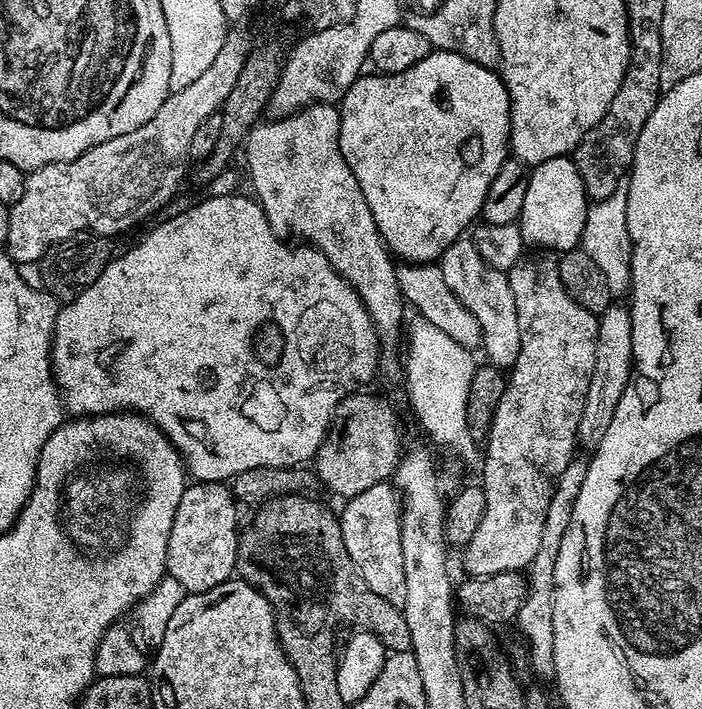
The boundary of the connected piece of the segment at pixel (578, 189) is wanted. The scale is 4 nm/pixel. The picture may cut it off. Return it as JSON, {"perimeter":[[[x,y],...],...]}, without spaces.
{"perimeter":[[[571,155],[550,158],[531,169],[518,221],[525,245],[536,248],[553,248],[556,254],[581,247],[583,227],[590,201],[578,174],[578,166]]]}

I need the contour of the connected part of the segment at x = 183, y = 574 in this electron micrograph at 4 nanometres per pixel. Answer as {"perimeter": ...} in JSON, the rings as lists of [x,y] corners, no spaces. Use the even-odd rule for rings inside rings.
{"perimeter":[[[201,480],[185,487],[178,514],[174,514],[174,526],[170,528],[166,550],[167,575],[176,579],[185,593],[210,590],[236,572],[236,551],[241,533],[241,529],[236,528],[236,515],[236,499],[227,483]]]}

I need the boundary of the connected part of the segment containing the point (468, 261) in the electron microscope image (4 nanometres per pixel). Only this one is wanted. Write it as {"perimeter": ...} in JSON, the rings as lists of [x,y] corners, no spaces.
{"perimeter":[[[461,238],[454,241],[440,255],[438,266],[442,270],[442,278],[446,278],[446,286],[450,286],[450,289],[458,296],[458,301],[466,306],[470,314],[477,319],[478,325],[481,326],[482,352],[488,355],[485,356],[487,363],[493,364],[495,368],[501,370],[511,370],[514,362],[518,362],[520,331],[518,330],[518,310],[514,306],[514,294],[510,290],[507,275],[494,270],[494,266],[490,266],[490,262],[486,262],[486,258],[482,258],[482,254],[478,254],[478,246],[474,246],[471,238]]]}

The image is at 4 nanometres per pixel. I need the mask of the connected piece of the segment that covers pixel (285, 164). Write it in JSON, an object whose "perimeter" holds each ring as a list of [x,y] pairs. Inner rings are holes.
{"perimeter":[[[310,104],[307,108],[302,108],[298,112],[293,112],[290,116],[282,116],[279,118],[269,119],[269,124],[265,122],[257,123],[256,127],[248,133],[247,140],[244,141],[242,156],[248,159],[248,176],[252,179],[251,191],[254,193],[255,200],[262,206],[262,210],[268,219],[268,225],[276,231],[277,236],[288,238],[293,232],[297,236],[297,241],[307,242],[311,247],[318,249],[322,254],[326,254],[326,258],[330,262],[330,266],[334,270],[338,270],[338,274],[342,274],[342,278],[346,278],[346,282],[350,282],[350,286],[362,298],[362,302],[366,306],[366,310],[370,314],[370,318],[374,322],[376,331],[380,333],[385,341],[392,340],[405,327],[404,324],[404,308],[406,309],[406,301],[404,295],[400,293],[398,286],[398,278],[396,270],[397,261],[384,244],[384,240],[380,236],[378,226],[374,222],[374,214],[370,214],[370,206],[366,206],[366,198],[362,195],[362,186],[358,186],[358,178],[354,178],[354,170],[350,170],[350,166],[346,166],[346,158],[342,158],[342,150],[340,149],[340,109],[336,104]]]}

